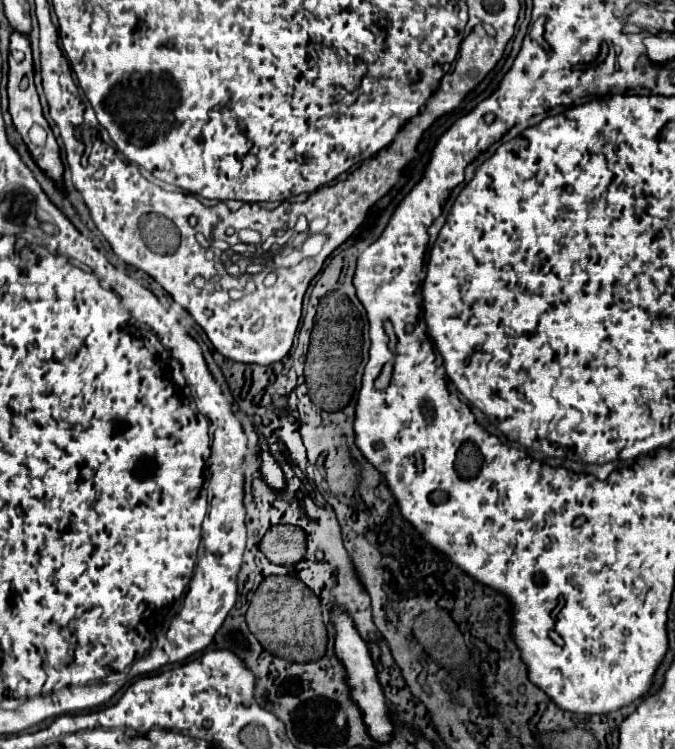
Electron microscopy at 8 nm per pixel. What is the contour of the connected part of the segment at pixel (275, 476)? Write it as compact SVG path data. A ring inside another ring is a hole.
M260 436L260 448L262 448L262 466L260 466L260 472L262 472L264 480L268 482L270 488L282 490L282 488L284 488L284 476L282 476L282 470L280 470L280 466L276 464L276 460L270 456L270 452L268 452L266 442L264 442L262 436Z

